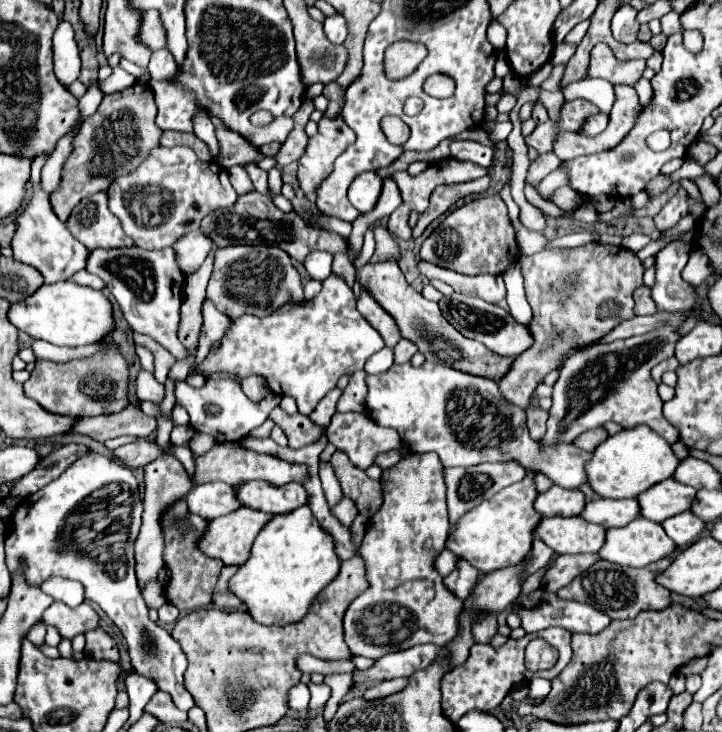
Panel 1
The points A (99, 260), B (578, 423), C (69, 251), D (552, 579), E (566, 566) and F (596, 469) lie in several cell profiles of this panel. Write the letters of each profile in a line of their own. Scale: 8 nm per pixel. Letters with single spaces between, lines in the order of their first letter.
A
B
C
D E
F

